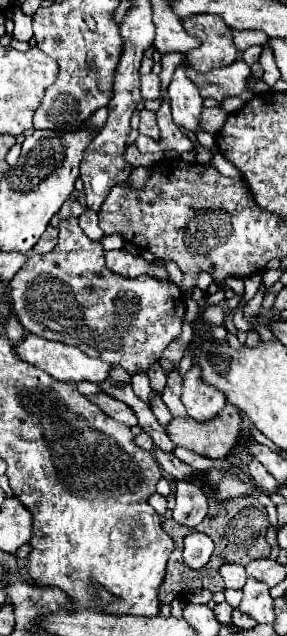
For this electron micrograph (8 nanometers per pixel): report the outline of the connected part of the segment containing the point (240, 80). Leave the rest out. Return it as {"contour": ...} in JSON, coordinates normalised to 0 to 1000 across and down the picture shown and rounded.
{"contour":[[[836,91],[808,104],[732,110],[718,116],[690,116],[662,104],[648,104],[648,113],[662,116],[669,129],[683,129],[704,154],[753,154],[760,160],[774,160],[794,151],[829,151],[850,160],[885,154],[885,148],[864,145],[871,107]]]}

